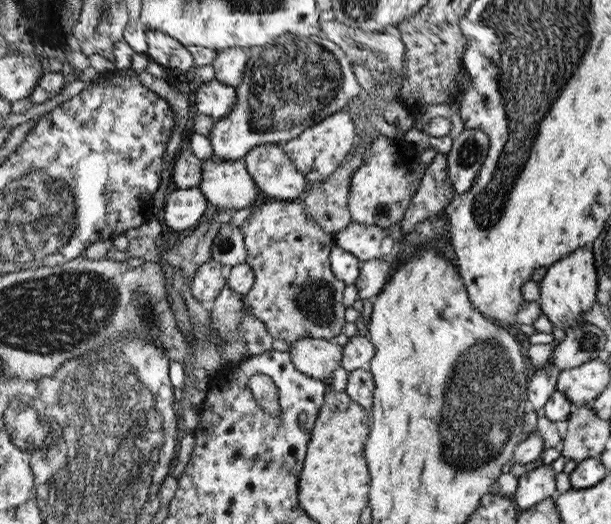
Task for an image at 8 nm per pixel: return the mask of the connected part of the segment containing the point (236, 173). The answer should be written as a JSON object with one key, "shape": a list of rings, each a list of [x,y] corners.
{"shape":[[[212,156],[203,159],[203,162],[205,164],[203,184],[198,188],[206,196],[212,209],[232,213],[248,208],[256,202],[258,194],[263,193],[251,172],[248,172],[244,158],[230,162]]]}

